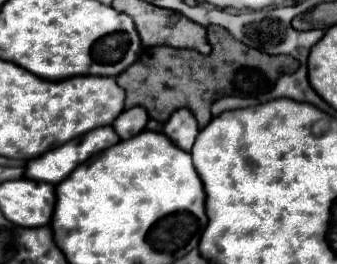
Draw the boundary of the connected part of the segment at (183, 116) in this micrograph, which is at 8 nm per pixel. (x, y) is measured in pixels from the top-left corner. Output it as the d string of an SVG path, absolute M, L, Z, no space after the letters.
M181 108L169 116L169 120L163 126L163 132L169 140L173 140L173 144L189 152L195 142L195 136L199 134L199 128L197 128L195 116L187 108Z

